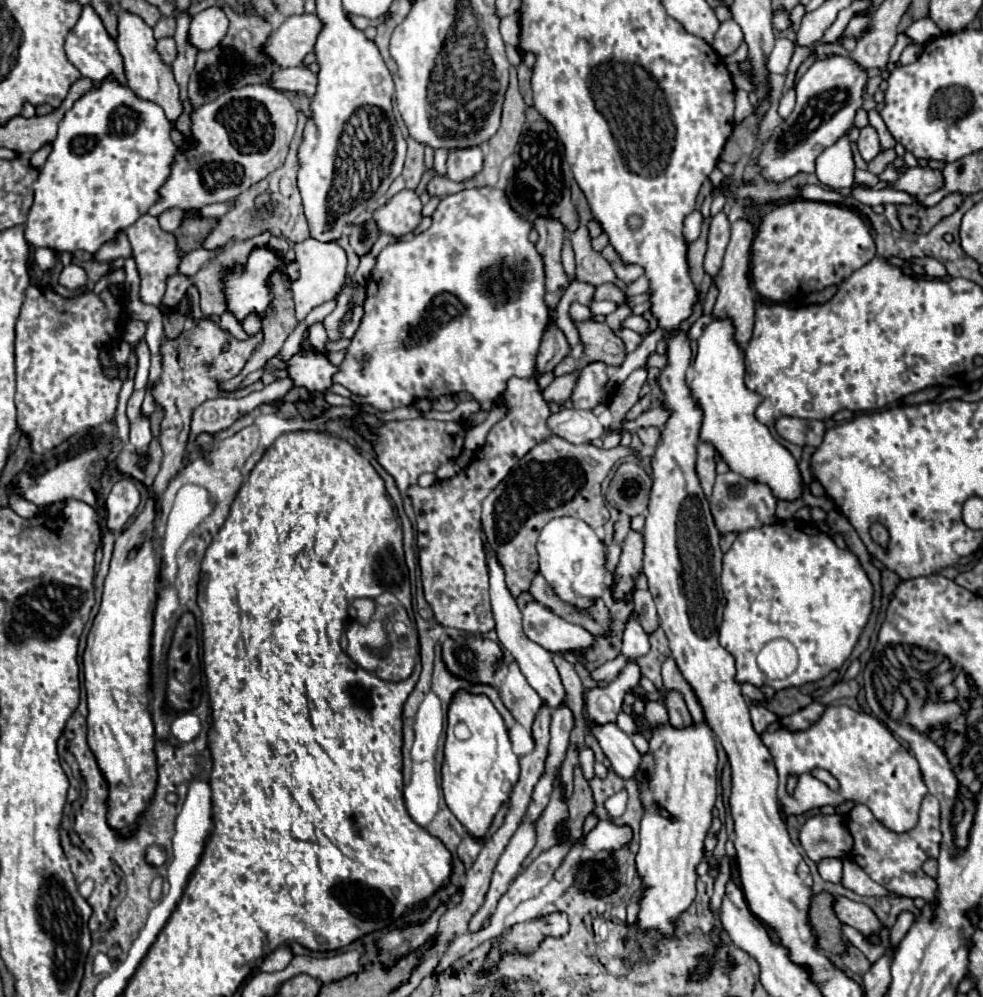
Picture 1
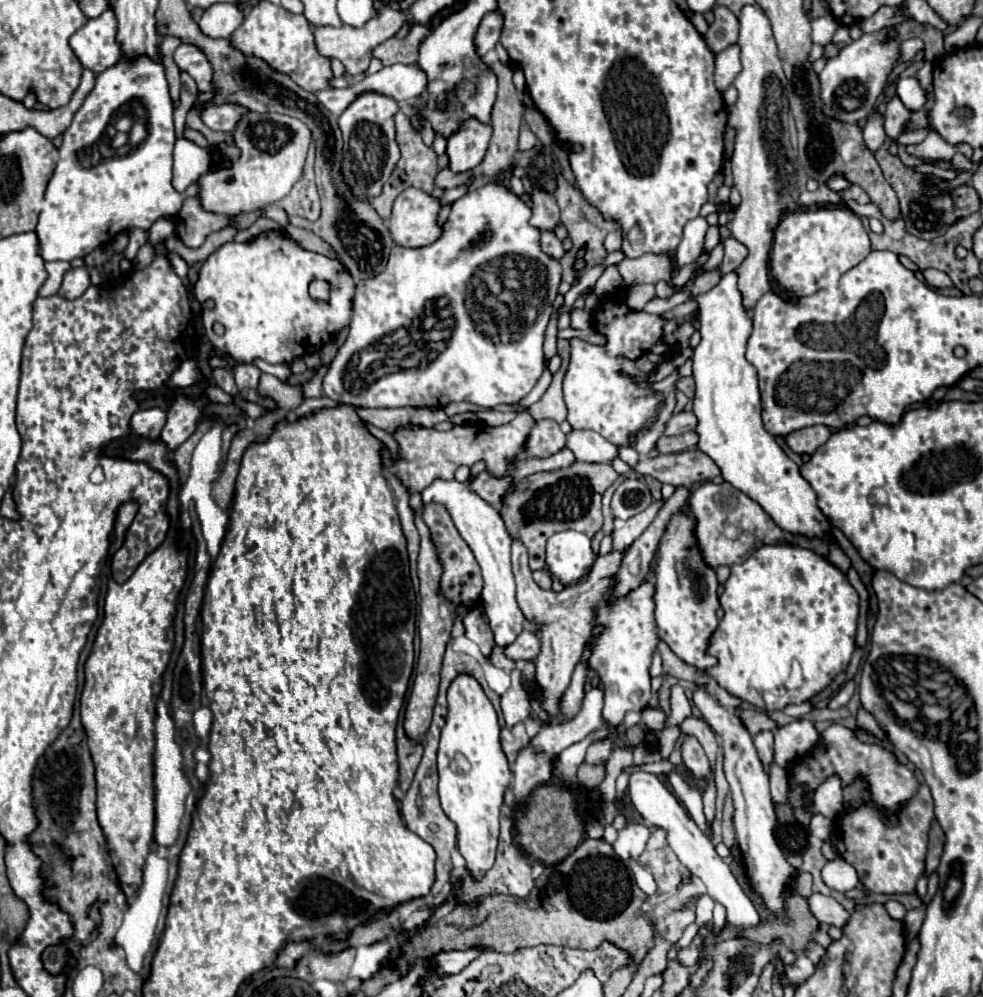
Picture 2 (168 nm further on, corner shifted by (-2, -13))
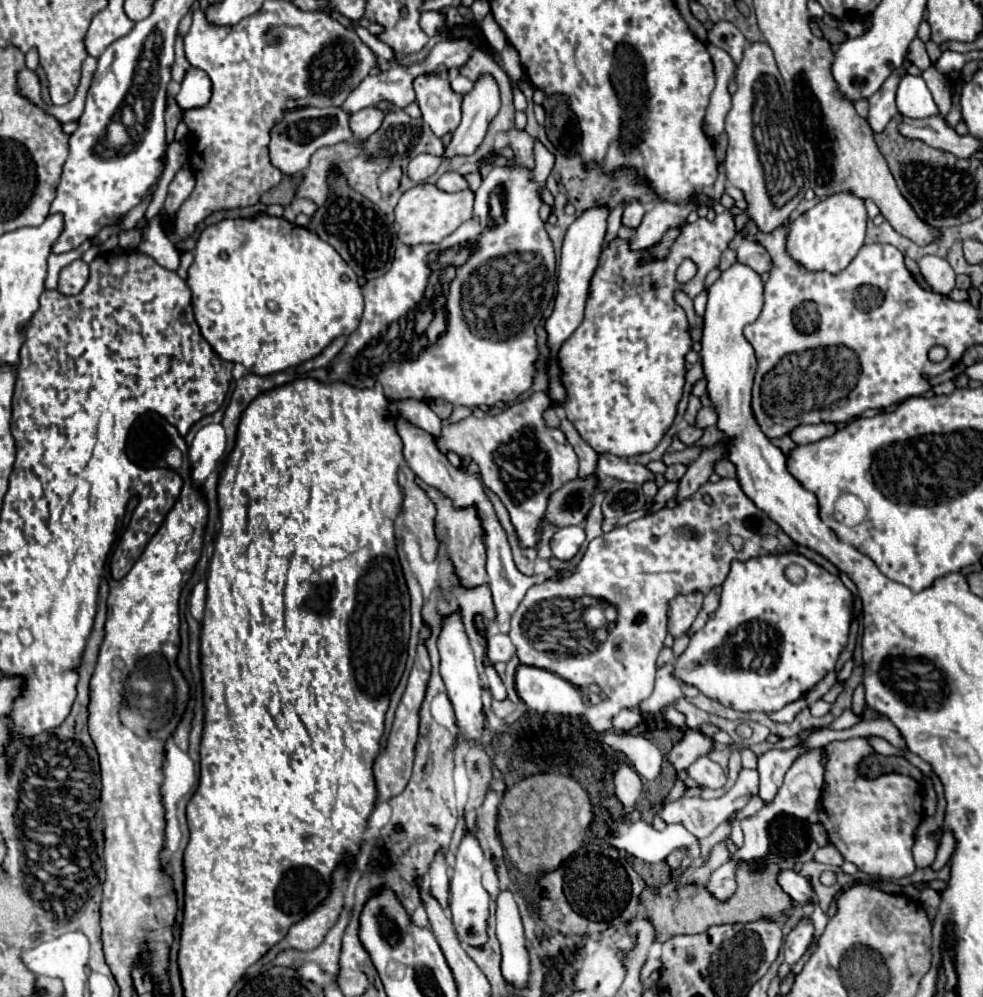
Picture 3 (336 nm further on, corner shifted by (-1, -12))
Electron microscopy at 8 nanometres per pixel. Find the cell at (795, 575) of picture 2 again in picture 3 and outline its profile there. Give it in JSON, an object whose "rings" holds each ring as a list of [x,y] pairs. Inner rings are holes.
{"rings":[[[798,553],[764,555],[762,567],[756,567],[754,579],[750,577],[750,559],[734,561],[732,569],[722,585],[720,607],[714,617],[690,637],[688,647],[674,661],[674,677],[686,685],[696,687],[706,697],[718,701],[724,707],[736,711],[778,711],[784,705],[796,701],[808,689],[812,689],[828,671],[836,667],[838,655],[844,651],[850,633],[850,603],[852,593],[840,581],[840,577],[828,573],[824,567],[808,561]],[[788,565],[802,565],[806,577],[802,583],[790,583],[784,575]]]}

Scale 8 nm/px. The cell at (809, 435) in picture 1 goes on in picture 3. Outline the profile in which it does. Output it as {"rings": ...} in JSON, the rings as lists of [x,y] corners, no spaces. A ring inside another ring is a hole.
{"rings":[[[818,423],[818,425],[798,425],[790,437],[798,443],[798,445],[806,445],[806,443],[814,443],[820,441],[824,437],[830,437],[836,433],[836,425],[834,423]]]}

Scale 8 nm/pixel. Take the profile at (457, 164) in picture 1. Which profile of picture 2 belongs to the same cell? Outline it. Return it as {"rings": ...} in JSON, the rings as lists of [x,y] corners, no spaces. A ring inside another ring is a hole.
{"rings":[[[467,120],[457,134],[447,140],[447,156],[449,168],[455,174],[469,172],[481,164],[487,152],[487,144],[491,138],[491,126],[481,124],[477,120]]]}

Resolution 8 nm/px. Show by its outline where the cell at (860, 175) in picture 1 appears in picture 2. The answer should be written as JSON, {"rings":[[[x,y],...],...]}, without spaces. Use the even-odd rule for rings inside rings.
{"rings":[[[853,184],[851,188],[847,188],[847,190],[839,192],[839,196],[841,196],[843,200],[857,200],[857,202],[861,202],[861,204],[871,202],[871,198],[867,196],[867,192],[865,192],[861,186],[857,186],[857,184]]]}

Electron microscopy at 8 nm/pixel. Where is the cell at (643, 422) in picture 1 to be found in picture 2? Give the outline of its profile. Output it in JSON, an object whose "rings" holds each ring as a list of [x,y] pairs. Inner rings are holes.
{"rings":[[[685,410],[685,412],[679,412],[679,414],[673,414],[669,418],[669,422],[665,424],[665,436],[673,436],[673,434],[683,434],[687,430],[693,430],[697,424],[697,418],[693,418],[693,412],[691,410]]]}

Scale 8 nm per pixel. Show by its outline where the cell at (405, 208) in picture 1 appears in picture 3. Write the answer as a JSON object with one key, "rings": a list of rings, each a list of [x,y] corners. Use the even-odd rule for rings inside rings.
{"rings":[[[418,183],[416,187],[408,189],[396,205],[398,239],[406,245],[440,243],[444,237],[454,233],[462,223],[472,219],[472,205],[474,205],[474,191],[470,189],[464,189],[460,193],[446,193],[432,183]]]}

